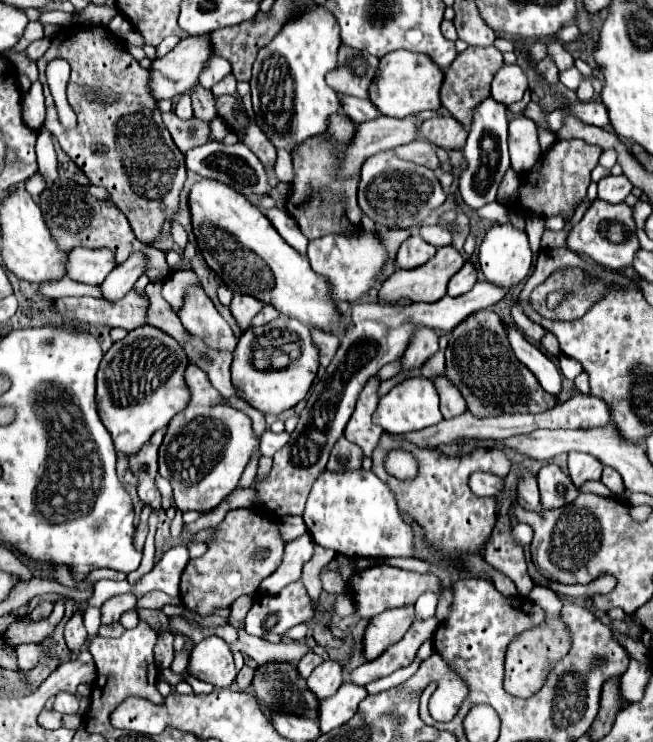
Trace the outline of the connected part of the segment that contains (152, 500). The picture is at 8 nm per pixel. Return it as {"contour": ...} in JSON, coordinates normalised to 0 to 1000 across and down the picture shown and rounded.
{"contour":[[[242,580],[233,585],[233,590],[211,606],[211,612],[202,612],[196,617],[196,633],[211,644],[211,668],[221,679],[230,679],[234,686],[247,686],[247,667],[239,658],[239,642],[242,642],[242,601],[251,590],[254,580]]]}

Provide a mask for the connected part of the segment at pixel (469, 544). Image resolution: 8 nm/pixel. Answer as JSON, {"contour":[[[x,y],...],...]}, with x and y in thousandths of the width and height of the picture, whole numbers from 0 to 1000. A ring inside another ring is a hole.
{"contour":[[[585,588],[579,604],[573,606],[570,617],[573,628],[570,636],[585,644],[609,668],[609,685],[616,690],[625,690],[646,712],[649,722],[658,733],[680,744],[695,741],[714,741],[729,744],[732,736],[744,730],[750,722],[757,704],[760,704],[760,674],[757,671],[735,671],[720,663],[717,658],[717,642],[732,633],[750,633],[760,628],[781,628],[775,615],[766,606],[729,606],[714,617],[686,617],[671,612],[668,606],[643,606],[628,596],[609,596],[603,590]],[[597,606],[622,606],[634,612],[640,623],[640,639],[628,650],[613,650],[609,644],[597,642],[588,631],[588,620]],[[649,663],[649,666],[646,666]],[[658,706],[665,712],[658,712]],[[671,709],[671,712],[668,712]]]}

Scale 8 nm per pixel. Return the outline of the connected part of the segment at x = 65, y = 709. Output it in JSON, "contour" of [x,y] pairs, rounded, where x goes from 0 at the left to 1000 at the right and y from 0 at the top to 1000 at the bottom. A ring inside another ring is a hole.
{"contour":[[[89,933],[86,943],[83,943],[83,957],[95,960],[95,962],[123,962],[123,949],[119,941],[107,933]]]}

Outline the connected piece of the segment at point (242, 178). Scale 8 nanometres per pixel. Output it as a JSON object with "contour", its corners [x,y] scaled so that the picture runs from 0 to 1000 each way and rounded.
{"contour":[[[371,191],[358,194],[358,197],[346,197],[346,194],[312,194],[303,199],[294,199],[285,205],[285,226],[306,235],[309,240],[322,240],[331,245],[340,245],[346,251],[355,251],[364,259],[371,253],[377,253],[377,259],[369,261],[383,263],[404,261],[410,259],[410,237],[404,232],[404,224],[383,199],[377,199]]]}

